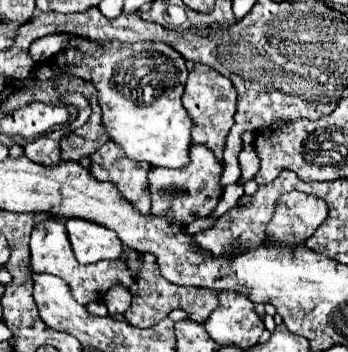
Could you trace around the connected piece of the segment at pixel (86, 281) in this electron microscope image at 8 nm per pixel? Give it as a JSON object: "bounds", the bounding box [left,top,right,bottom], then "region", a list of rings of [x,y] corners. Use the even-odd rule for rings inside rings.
{"bounds":[31,216,143,306],"region":[[[49,216],[47,220],[39,222],[31,232],[31,270],[47,272],[47,274],[55,274],[55,276],[63,278],[69,284],[73,298],[83,306],[87,306],[89,302],[103,300],[103,294],[113,284],[127,284],[127,282],[135,280],[137,272],[141,270],[141,264],[143,264],[143,254],[135,252],[133,248],[127,248],[127,246],[123,246],[123,252],[117,260],[101,260],[101,262],[89,264],[89,266],[79,264],[73,254],[73,248],[69,244],[65,224],[55,216]],[[113,270],[121,270],[119,276],[115,276],[115,280],[113,280]]]}

